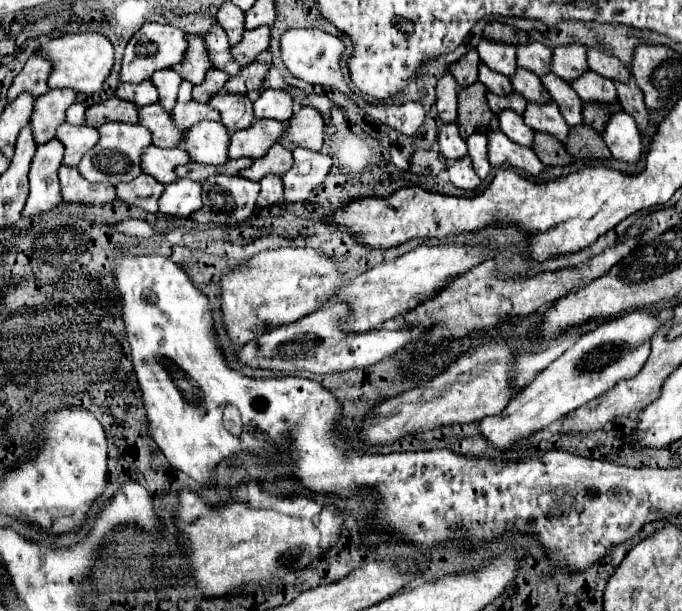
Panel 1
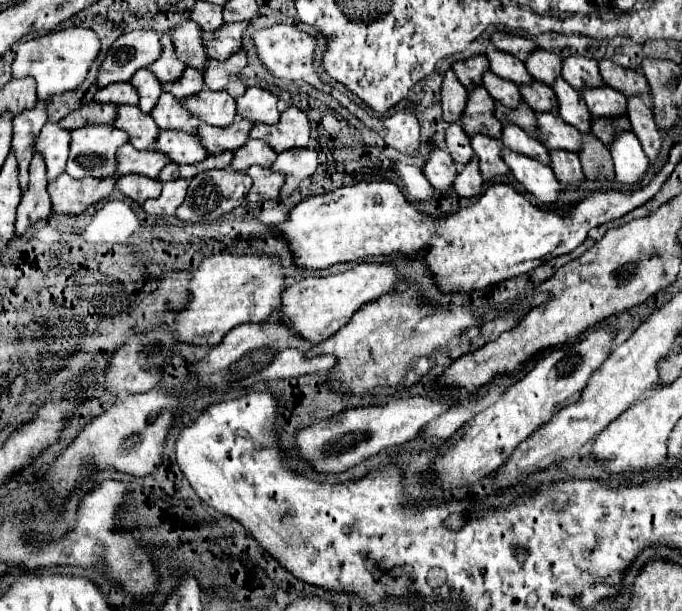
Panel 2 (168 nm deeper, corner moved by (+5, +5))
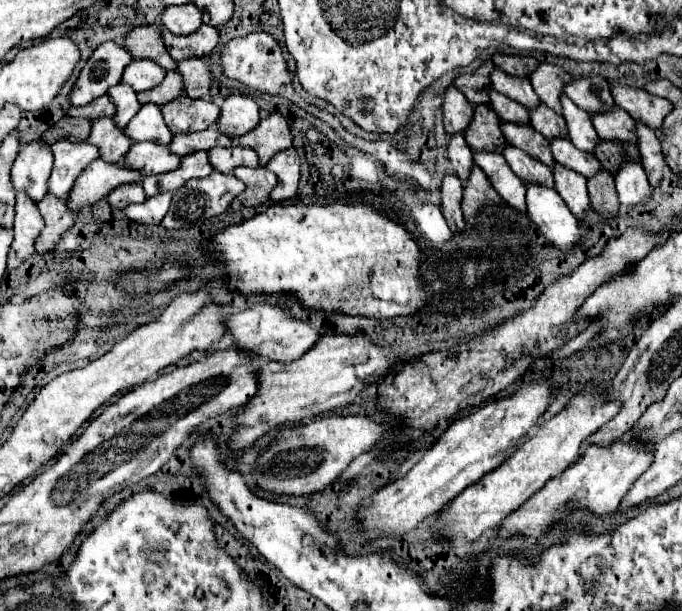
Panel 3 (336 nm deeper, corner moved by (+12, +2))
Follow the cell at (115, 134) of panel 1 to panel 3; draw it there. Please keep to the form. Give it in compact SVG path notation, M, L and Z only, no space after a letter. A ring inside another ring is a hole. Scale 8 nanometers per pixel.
M58 140L52 144L54 152L54 168L48 180L48 192L56 196L68 196L68 190L74 186L76 178L84 172L84 168L100 158L98 146L90 142L68 142Z

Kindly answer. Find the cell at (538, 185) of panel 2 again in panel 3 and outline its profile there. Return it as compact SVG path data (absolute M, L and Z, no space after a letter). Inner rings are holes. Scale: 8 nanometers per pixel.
M536 182L526 186L526 214L542 230L542 234L560 250L572 248L580 240L578 218L568 210L554 188Z

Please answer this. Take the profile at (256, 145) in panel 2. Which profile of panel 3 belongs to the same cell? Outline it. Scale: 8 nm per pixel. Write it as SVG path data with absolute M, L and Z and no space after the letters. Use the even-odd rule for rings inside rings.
M230 146L230 148L212 148L208 150L210 154L210 162L214 166L214 170L218 172L232 172L238 166L248 166L248 168L260 168L258 162L258 154L252 148L244 148L244 146Z

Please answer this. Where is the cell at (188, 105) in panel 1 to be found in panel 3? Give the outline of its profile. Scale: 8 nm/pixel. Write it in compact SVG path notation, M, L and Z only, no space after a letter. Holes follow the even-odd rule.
M148 102L140 108L140 112L128 122L124 132L132 138L132 142L152 140L152 142L160 142L160 144L170 144L172 136L174 136L170 132L170 128L166 126L160 108L152 102Z

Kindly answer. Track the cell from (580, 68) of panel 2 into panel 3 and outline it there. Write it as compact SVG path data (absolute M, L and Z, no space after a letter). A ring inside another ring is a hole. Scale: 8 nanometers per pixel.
M586 76L586 78L574 78L564 86L566 96L586 110L588 114L610 110L614 106L614 98L610 94L610 84L604 82L602 76Z

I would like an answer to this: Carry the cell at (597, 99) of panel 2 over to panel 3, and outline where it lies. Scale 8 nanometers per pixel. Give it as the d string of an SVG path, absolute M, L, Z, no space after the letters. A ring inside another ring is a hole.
M614 106L608 112L596 112L592 114L592 124L600 138L612 138L612 140L628 140L636 142L636 128L634 120L628 112Z

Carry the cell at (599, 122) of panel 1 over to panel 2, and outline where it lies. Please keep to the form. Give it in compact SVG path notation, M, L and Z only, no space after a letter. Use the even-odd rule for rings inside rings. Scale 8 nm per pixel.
M599 117L599 119L593 119L593 125L591 125L591 133L601 141L605 143L607 147L613 143L615 139L615 127L613 127L613 121L607 119L607 117Z

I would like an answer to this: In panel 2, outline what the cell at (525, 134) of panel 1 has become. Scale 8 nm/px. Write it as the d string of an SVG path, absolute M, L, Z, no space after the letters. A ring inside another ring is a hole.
M507 123L503 127L503 145L509 149L509 151L517 151L519 155L527 155L531 159L537 159L541 161L543 165L549 165L549 149L543 147L539 141L535 141L533 137L529 137L523 129L519 129L517 125L513 123Z

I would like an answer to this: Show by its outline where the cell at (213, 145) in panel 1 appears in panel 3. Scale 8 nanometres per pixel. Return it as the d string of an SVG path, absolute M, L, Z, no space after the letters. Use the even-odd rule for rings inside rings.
M136 142L130 152L126 154L128 168L140 170L144 176L148 174L162 174L176 170L180 166L182 156L168 150L168 146L156 144L156 142Z

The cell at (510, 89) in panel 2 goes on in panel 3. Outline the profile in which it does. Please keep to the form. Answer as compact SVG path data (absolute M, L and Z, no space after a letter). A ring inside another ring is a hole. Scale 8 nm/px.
M490 88L490 106L504 122L528 122L528 110L494 88Z

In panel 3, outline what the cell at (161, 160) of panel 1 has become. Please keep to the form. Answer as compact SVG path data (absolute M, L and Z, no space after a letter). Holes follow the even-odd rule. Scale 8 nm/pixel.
M98 158L96 162L92 162L92 166L88 166L88 170L84 170L84 174L80 174L76 186L72 186L70 190L72 208L80 210L86 204L94 204L96 200L106 198L106 194L116 186L132 184L138 182L140 178L142 178L140 170L132 170L116 162L112 164Z

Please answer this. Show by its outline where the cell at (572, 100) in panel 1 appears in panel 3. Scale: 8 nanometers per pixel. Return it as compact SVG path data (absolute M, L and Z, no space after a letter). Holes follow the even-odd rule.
M566 94L560 96L560 102L562 102L562 116L568 126L568 138L574 142L576 148L584 152L592 152L598 142L598 134L592 126L590 114L586 110L580 110L576 104L572 104Z

